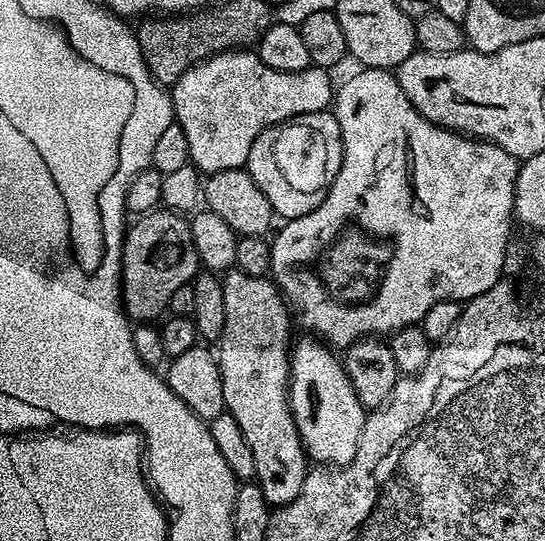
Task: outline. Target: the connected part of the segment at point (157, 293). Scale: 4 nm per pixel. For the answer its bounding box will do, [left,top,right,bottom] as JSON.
[121,207,199,323]

